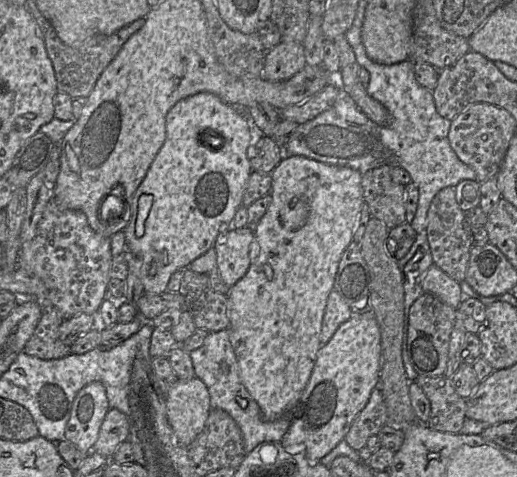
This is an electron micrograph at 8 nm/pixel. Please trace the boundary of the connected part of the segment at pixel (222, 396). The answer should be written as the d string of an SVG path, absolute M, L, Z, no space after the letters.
M228 329L210 332L203 344L189 352L195 376L208 388L211 408L226 411L239 426L244 440L244 450L250 453L257 445L265 441L281 442L289 429L291 412L274 421L263 421L257 402L241 382L239 364L229 339Z

